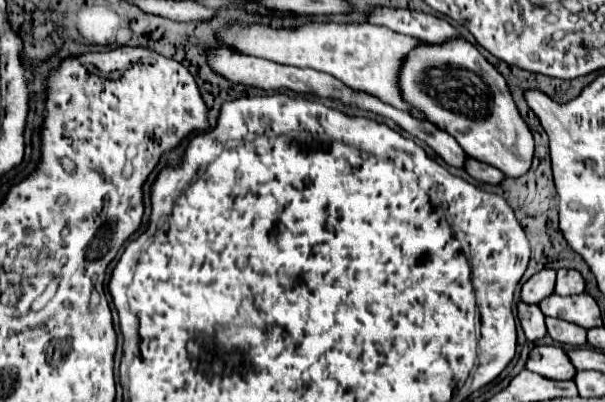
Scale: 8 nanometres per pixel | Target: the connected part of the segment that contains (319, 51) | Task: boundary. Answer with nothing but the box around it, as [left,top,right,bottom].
[219,23,425,121]

